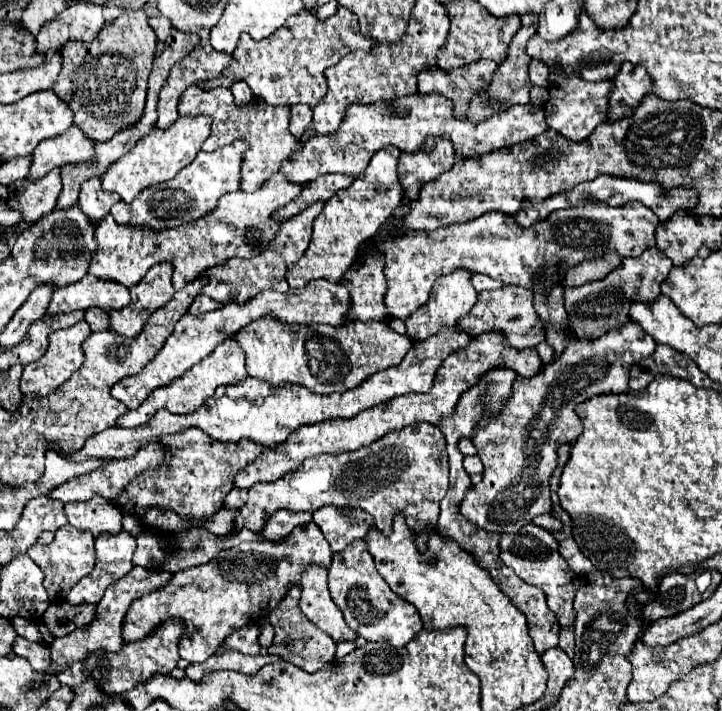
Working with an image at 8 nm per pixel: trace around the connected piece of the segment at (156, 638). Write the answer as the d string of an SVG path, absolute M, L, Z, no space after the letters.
M180 618L164 620L146 638L128 642L120 652L114 652L112 656L108 656L108 664L112 664L112 672L108 672L108 680L104 680L104 690L112 692L112 694L120 694L120 692L126 692L126 690L146 682L150 678L150 674L154 674L154 672L170 674L170 670L174 670L180 660L178 642L184 634L184 626L186 626L184 620L180 620Z

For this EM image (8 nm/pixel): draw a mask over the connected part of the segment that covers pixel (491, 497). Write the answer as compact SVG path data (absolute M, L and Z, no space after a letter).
M630 322L624 324L624 328L616 328L616 332L608 332L608 336L602 336L600 340L570 340L564 354L558 360L546 364L542 374L516 380L516 384L512 386L512 396L502 410L502 416L498 416L498 420L482 420L476 428L476 436L472 438L472 442L484 462L484 480L466 492L464 500L460 502L460 514L470 524L498 534L518 532L524 524L530 524L534 516L548 514L552 510L548 478L556 468L556 444L576 440L582 430L582 418L576 414L576 406L586 402L594 394L628 392L630 368L634 366L634 362L648 358L654 348L656 342L652 340L652 336L648 336L640 328L640 324Z

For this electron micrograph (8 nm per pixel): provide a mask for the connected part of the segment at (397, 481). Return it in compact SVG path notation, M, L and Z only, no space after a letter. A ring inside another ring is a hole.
M410 424L404 426L398 432L388 432L380 440L356 450L356 452L346 452L346 454L336 454L336 456L316 456L304 460L302 468L284 474L284 478L276 482L264 482L264 484L254 484L248 490L248 502L238 510L234 518L234 530L228 534L220 536L222 540L232 538L236 532L242 528L248 530L262 530L268 520L272 518L274 512L286 508L286 510L308 510L314 512L326 504L334 506L348 506L348 508L362 508L368 514L372 514L376 526L382 532L390 532L392 526L392 516L400 510L406 516L406 524L420 534L418 548L426 548L426 526L434 526L440 514L440 500L446 496L448 490L448 460L446 460L446 444L444 444L444 434L438 430L438 426L432 424Z

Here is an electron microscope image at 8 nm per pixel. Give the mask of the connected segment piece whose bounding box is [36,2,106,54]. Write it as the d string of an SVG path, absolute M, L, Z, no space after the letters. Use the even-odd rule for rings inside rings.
M78 2L68 6L56 20L44 24L36 38L36 50L46 54L48 50L60 50L68 40L90 42L104 26L102 8L90 2Z

